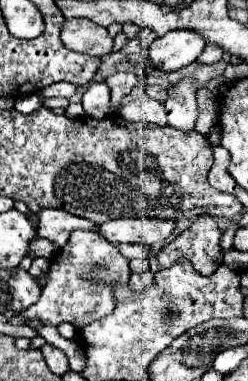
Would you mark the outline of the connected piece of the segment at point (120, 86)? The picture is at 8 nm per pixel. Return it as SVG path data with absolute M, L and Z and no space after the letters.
M117 72L109 76L105 82L111 91L111 110L117 110L117 104L123 100L123 96L127 96L135 88L139 78L131 72Z

